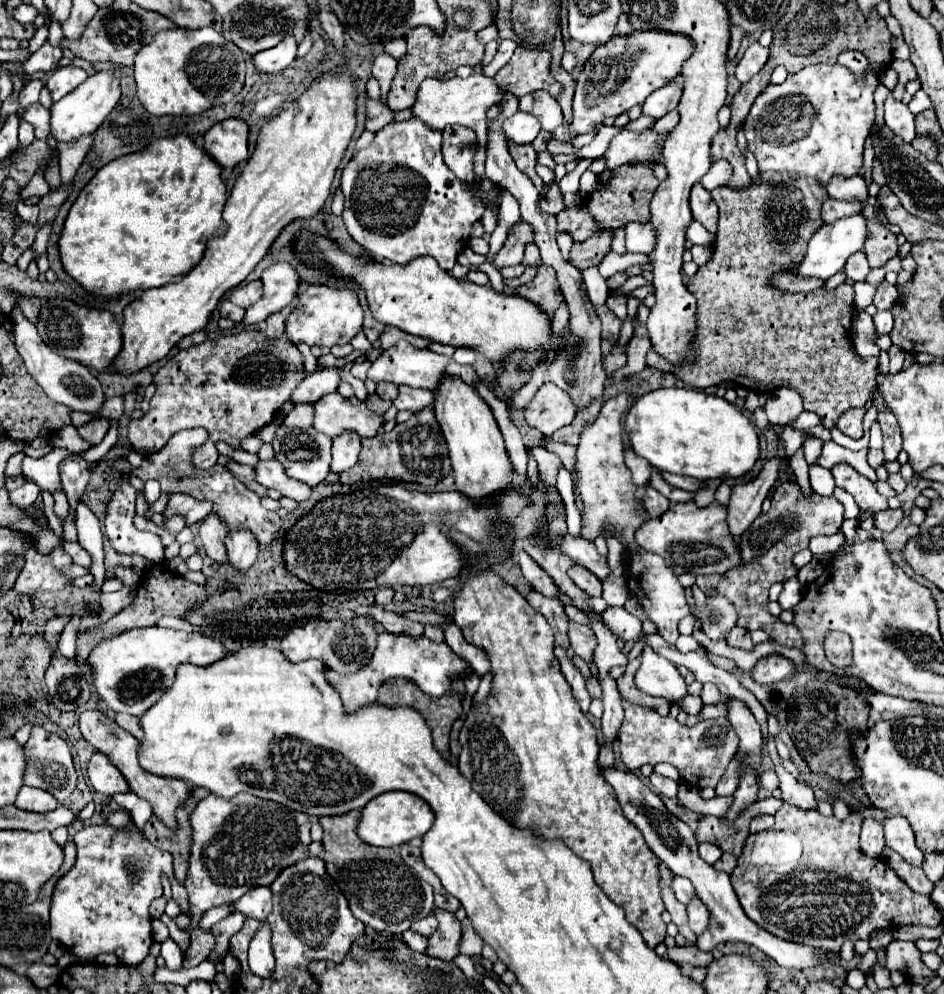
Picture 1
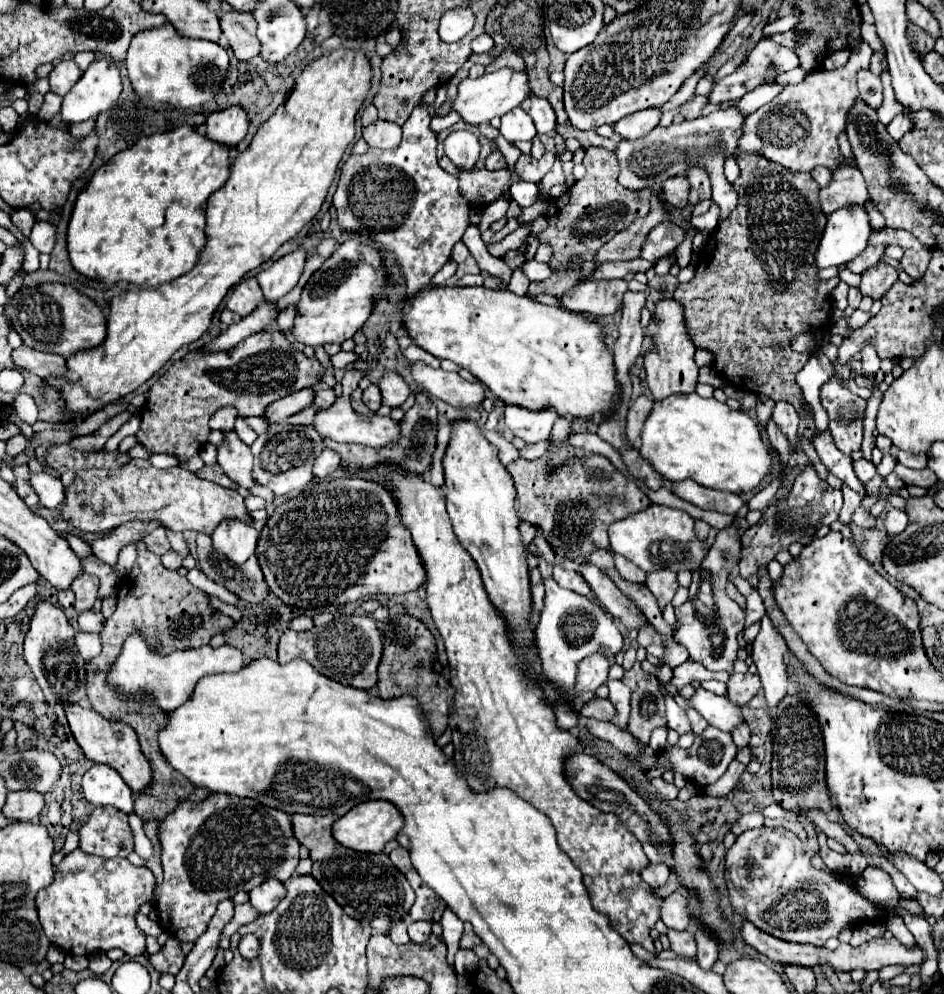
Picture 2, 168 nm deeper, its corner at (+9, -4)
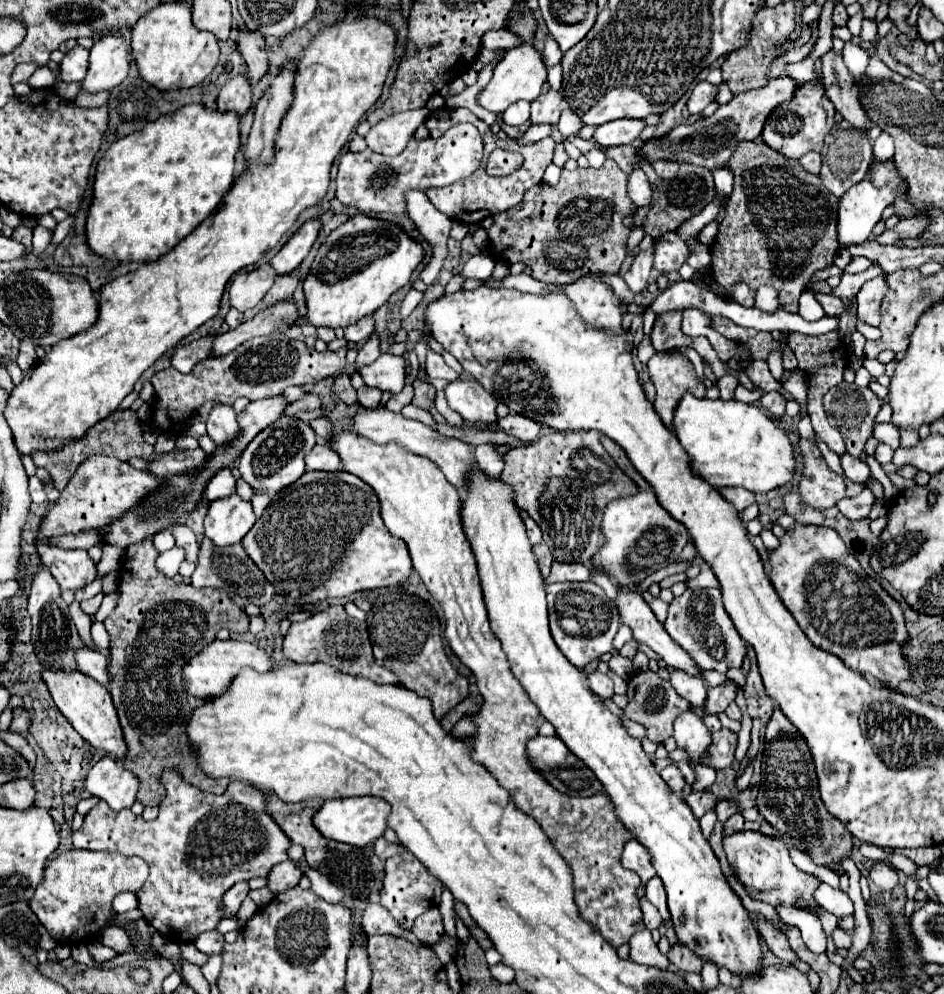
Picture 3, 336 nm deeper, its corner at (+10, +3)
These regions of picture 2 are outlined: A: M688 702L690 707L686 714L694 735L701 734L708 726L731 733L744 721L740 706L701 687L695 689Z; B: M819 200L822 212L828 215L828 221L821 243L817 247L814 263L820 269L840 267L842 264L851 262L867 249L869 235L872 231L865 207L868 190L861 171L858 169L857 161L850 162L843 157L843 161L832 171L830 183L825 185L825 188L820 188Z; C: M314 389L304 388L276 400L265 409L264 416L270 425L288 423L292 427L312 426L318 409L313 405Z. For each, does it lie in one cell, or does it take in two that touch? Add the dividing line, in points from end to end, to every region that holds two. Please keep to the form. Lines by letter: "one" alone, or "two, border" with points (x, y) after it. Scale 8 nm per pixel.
A: two, border (690, 707), (700, 715), (709, 725)
B: two, border (864, 204), (844, 205), (828, 215)
C: two, border (312, 405), (310, 404), (293, 413), (286, 421)

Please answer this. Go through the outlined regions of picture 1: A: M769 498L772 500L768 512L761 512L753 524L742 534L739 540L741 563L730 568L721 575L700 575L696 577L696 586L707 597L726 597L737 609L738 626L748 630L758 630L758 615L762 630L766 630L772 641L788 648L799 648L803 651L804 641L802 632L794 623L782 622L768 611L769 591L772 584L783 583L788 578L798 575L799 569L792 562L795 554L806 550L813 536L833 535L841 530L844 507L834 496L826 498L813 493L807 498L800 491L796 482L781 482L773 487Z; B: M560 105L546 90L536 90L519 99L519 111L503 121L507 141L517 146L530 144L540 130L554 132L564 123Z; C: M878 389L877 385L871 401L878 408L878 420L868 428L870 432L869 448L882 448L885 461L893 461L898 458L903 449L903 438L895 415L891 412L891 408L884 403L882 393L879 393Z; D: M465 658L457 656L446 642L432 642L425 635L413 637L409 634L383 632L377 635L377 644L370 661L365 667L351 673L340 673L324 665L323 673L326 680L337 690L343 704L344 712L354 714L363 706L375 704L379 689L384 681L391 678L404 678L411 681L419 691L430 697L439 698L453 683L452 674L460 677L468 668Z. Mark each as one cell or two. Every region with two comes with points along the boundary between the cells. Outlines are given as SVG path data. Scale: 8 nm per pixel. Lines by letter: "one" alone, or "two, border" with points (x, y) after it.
A: one
B: two, border (519, 111), (526, 111), (533, 115), (538, 120), (541, 129)
C: two, border (877, 421), (882, 435), (882, 447)
D: one

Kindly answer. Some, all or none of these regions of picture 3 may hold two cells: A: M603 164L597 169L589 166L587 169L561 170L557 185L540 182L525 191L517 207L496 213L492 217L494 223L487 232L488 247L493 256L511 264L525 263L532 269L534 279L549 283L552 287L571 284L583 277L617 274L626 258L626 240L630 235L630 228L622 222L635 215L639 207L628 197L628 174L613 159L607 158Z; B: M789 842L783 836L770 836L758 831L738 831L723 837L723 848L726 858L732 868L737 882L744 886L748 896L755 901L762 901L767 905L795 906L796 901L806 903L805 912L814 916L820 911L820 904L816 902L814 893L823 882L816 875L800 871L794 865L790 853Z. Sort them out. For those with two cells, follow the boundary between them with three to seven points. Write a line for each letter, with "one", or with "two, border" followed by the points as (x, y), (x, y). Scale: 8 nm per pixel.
A: one
B: one

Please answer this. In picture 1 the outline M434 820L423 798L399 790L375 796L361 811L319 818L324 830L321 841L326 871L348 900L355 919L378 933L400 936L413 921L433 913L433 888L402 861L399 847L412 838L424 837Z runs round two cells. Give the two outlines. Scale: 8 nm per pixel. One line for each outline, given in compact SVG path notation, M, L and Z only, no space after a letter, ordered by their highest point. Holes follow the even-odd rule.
M391 790L375 796L364 805L357 832L364 842L372 846L399 849L412 838L424 837L432 828L434 820L434 813L423 798L412 792Z
M359 810L319 818L324 830L321 841L326 871L348 900L355 919L378 933L400 936L410 929L413 921L433 913L433 888L407 867L400 857L399 849L372 846L364 842L357 832L360 819Z

